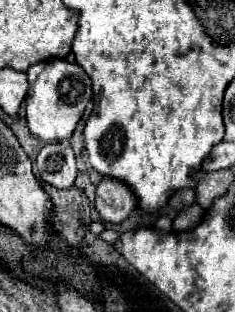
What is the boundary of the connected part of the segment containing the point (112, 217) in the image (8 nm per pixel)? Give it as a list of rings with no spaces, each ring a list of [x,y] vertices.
[[[102,179],[96,189],[96,211],[106,223],[122,223],[136,209],[134,193],[116,179]]]

